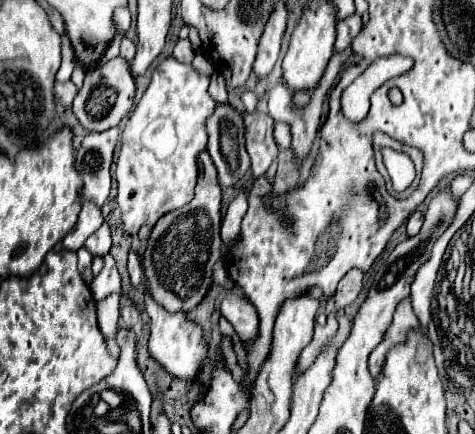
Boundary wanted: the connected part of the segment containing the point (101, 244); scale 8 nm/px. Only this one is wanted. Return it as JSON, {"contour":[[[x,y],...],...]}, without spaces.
{"contour":[[[106,221],[102,223],[102,227],[100,227],[96,233],[92,233],[92,235],[86,239],[84,247],[86,247],[94,257],[96,257],[96,255],[106,255],[106,253],[110,251],[110,227],[108,227]]]}

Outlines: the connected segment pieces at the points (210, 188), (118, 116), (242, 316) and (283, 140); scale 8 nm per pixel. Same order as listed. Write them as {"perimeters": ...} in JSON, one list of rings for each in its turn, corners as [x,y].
{"perimeters":[[[[202,151],[198,155],[198,167],[200,173],[194,199],[190,201],[190,205],[158,219],[146,243],[146,251],[142,255],[146,289],[150,291],[152,299],[168,313],[178,313],[178,311],[188,313],[204,299],[212,283],[214,265],[222,255],[222,239],[220,239],[222,193],[208,151]]],[[[116,57],[116,59],[108,61],[104,67],[98,67],[94,71],[86,73],[84,85],[82,85],[82,89],[78,91],[78,95],[76,95],[74,103],[72,103],[74,117],[78,119],[78,123],[86,131],[102,133],[106,129],[112,129],[130,111],[132,101],[134,101],[134,91],[136,91],[136,85],[134,85],[128,63],[122,57]]],[[[238,287],[228,291],[224,301],[220,303],[220,313],[224,319],[230,321],[230,325],[234,327],[242,341],[250,341],[256,337],[258,333],[256,309],[254,305],[250,305],[250,301],[246,301],[244,293]]],[[[276,123],[274,125],[274,139],[276,139],[278,147],[288,149],[290,147],[290,129],[284,123]]]]}

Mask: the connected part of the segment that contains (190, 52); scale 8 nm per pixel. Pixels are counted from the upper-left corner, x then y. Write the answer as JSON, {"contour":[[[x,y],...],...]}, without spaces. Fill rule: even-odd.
{"contour":[[[188,39],[178,41],[176,47],[174,47],[174,51],[172,51],[172,57],[174,57],[176,61],[180,61],[180,63],[190,63],[192,57],[194,57],[194,49],[192,49],[190,41],[188,41]]]}

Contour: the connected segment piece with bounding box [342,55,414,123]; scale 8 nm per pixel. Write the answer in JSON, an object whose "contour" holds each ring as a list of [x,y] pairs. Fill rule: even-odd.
{"contour":[[[402,55],[380,57],[370,65],[344,93],[342,93],[342,115],[350,123],[360,123],[366,117],[370,107],[370,95],[382,87],[386,81],[408,73],[414,67],[414,61]]]}

